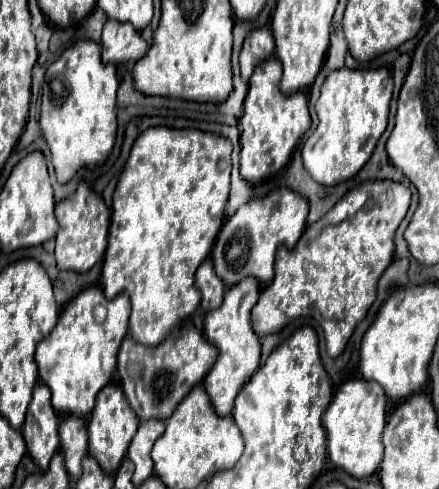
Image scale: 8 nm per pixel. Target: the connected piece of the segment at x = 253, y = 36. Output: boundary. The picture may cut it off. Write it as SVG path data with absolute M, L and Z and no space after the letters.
M260 27L254 29L246 35L242 51L240 51L240 71L242 71L242 79L248 81L254 67L258 63L262 63L264 59L268 59L274 53L274 37L270 33L268 27Z

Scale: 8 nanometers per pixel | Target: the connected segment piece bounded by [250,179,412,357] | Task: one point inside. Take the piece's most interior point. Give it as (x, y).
(331, 274)

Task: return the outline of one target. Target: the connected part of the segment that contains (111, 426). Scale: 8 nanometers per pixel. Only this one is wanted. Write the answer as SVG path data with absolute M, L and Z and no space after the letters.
M116 383L106 385L98 397L96 397L96 407L90 415L88 421L88 441L90 441L90 455L102 465L102 469L106 469L106 473L116 473L118 465L122 463L130 441L134 439L138 429L138 419L134 417L130 405L126 405L126 397L122 393L122 387Z

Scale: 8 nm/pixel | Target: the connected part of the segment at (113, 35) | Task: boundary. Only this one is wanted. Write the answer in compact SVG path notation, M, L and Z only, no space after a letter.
M114 19L106 21L100 45L102 45L102 61L114 65L138 61L148 49L148 43L140 37L140 33L132 25L122 25L120 21Z

